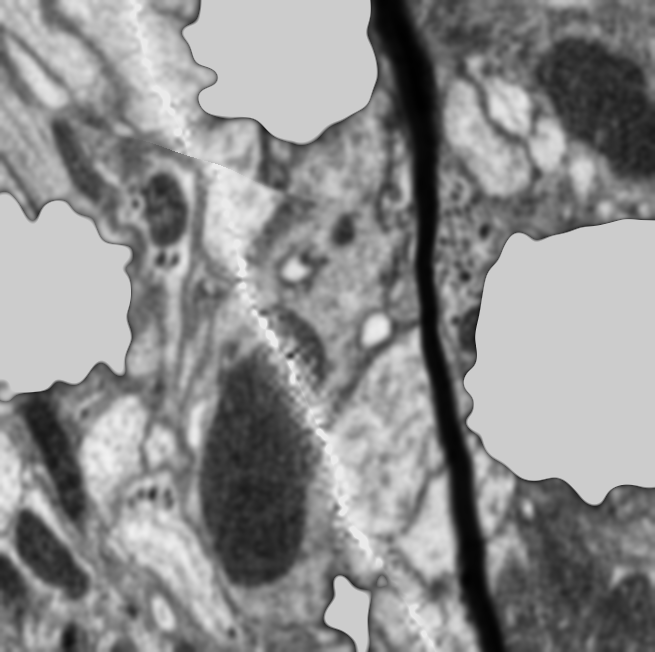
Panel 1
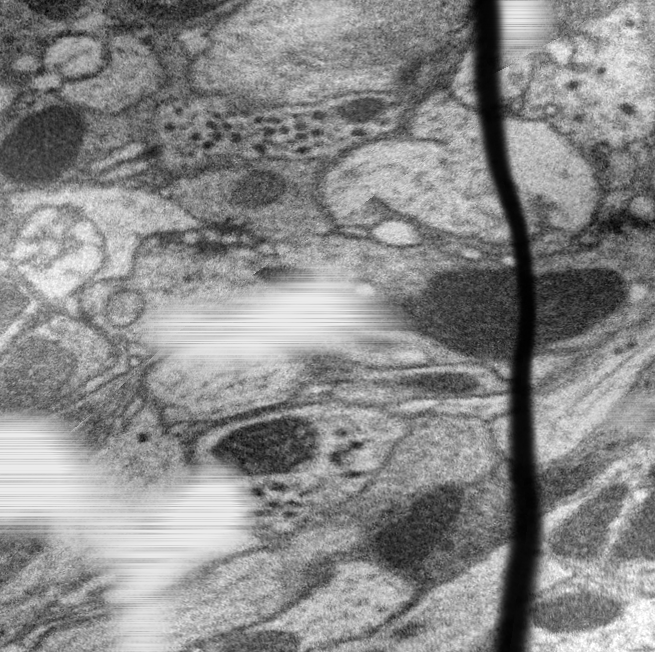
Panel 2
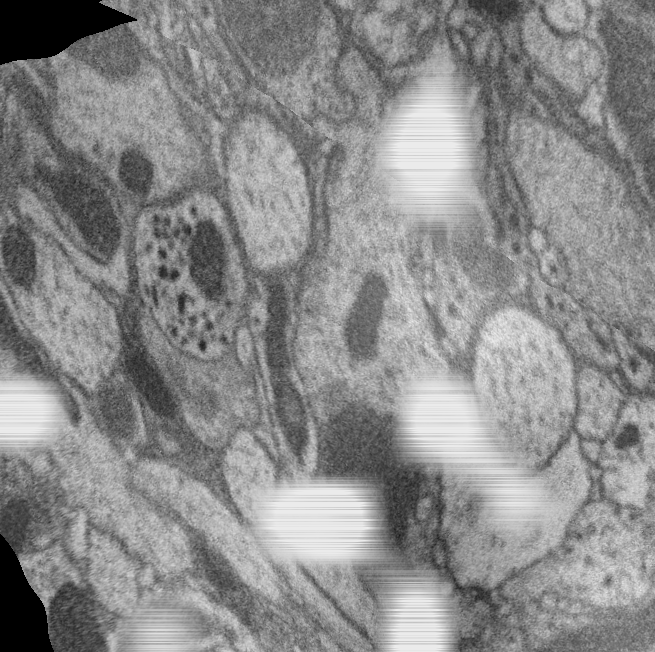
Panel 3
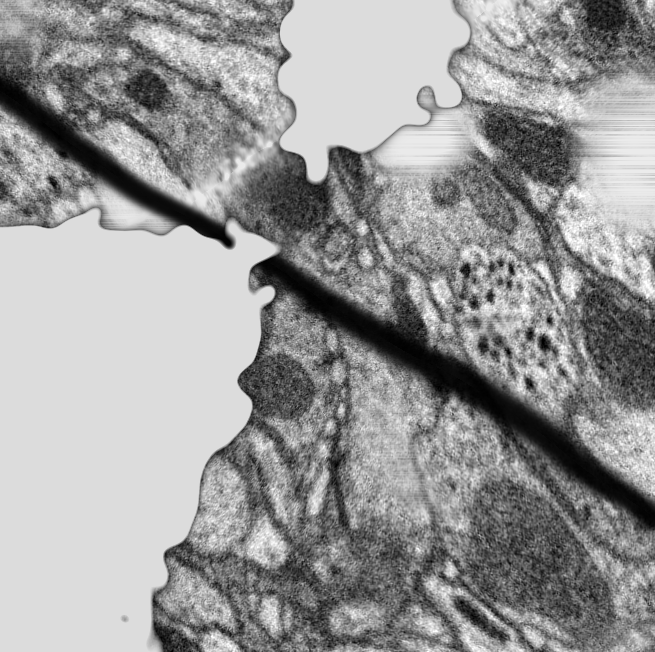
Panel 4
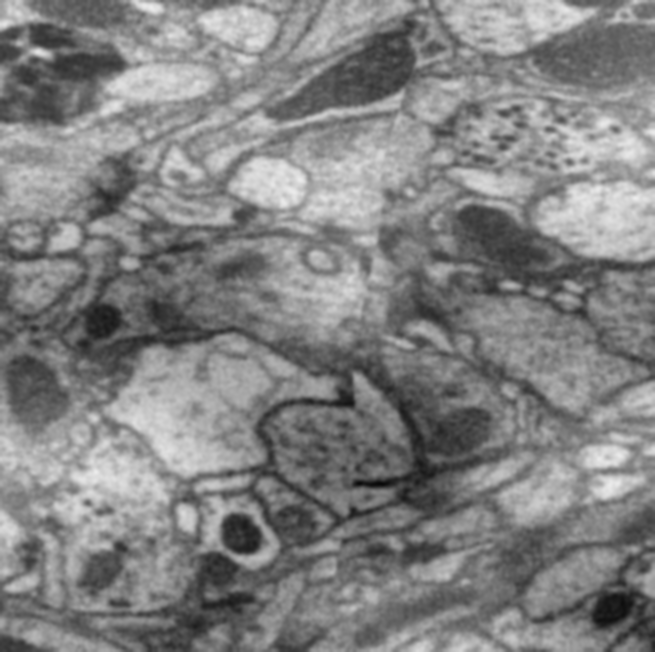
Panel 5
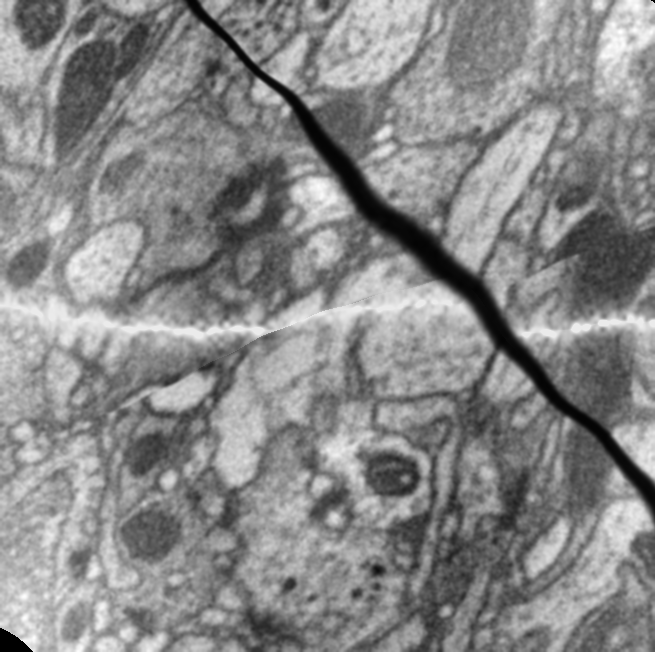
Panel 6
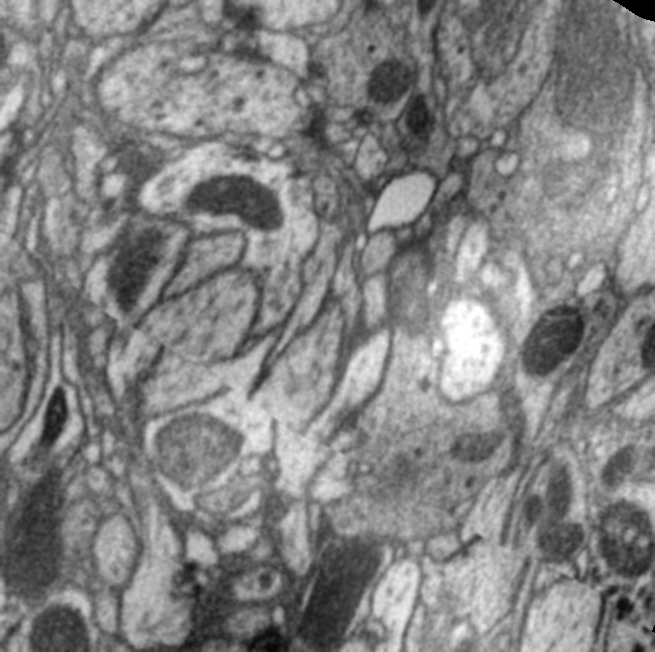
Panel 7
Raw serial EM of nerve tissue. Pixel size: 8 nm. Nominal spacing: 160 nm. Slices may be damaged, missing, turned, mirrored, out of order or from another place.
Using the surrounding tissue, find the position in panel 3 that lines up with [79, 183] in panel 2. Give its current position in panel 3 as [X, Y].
[458, 39]

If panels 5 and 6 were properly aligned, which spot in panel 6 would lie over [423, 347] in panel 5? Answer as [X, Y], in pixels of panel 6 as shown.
[357, 245]

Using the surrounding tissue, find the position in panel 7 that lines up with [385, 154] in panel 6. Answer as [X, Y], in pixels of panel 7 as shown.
[286, 600]

